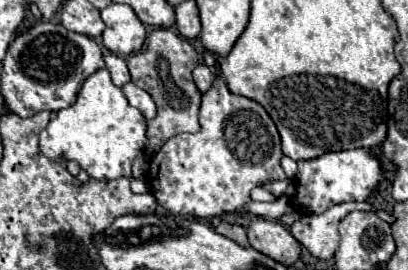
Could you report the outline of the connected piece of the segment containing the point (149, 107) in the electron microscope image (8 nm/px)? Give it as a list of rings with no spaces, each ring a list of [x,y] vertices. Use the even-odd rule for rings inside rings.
[[[133,82],[125,84],[121,90],[123,90],[123,94],[127,96],[129,104],[135,106],[137,110],[141,110],[141,114],[143,114],[147,120],[153,120],[153,118],[155,118],[155,112],[157,112],[155,102],[151,100],[151,96],[149,96],[145,90],[141,90],[139,86],[135,86]]]

